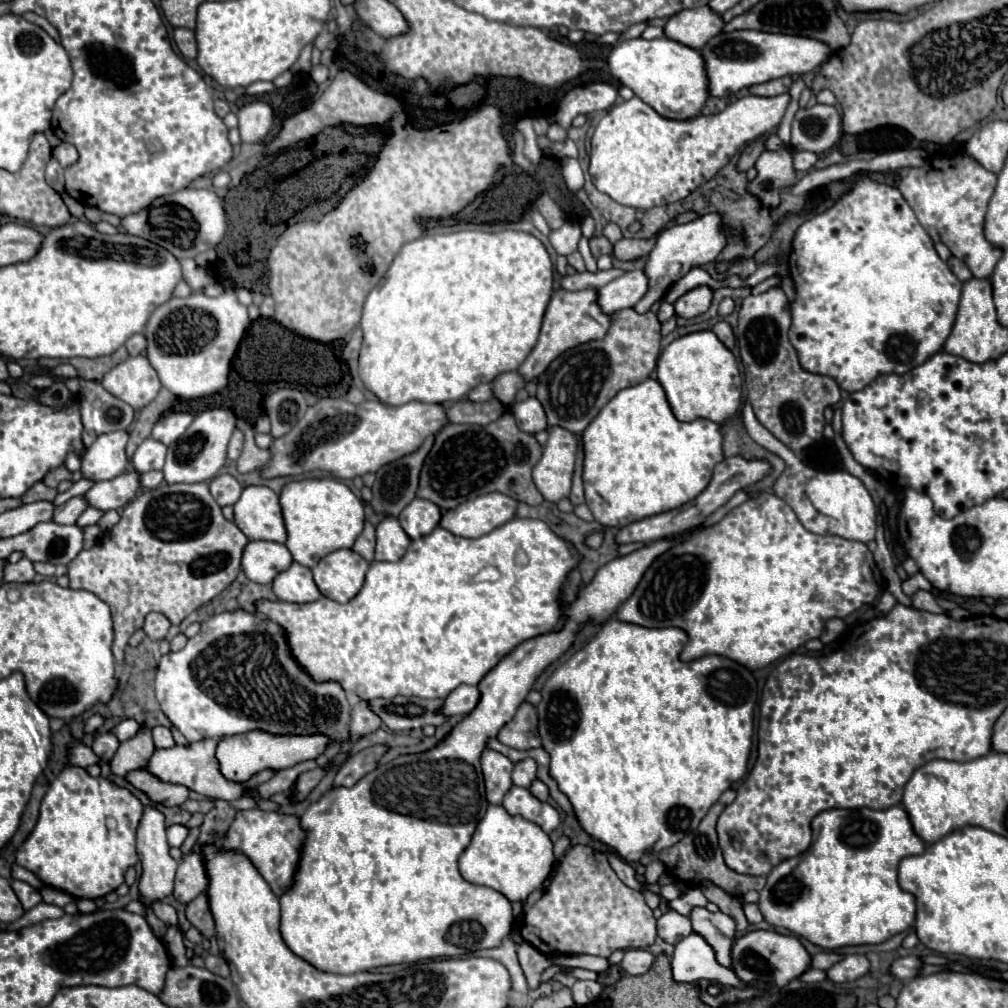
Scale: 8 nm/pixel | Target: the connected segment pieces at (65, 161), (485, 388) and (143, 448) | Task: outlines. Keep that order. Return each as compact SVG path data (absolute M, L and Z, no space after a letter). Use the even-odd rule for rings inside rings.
M62 141L58 147L54 147L54 159L56 159L62 167L68 167L68 165L72 165L72 163L78 159L78 151L76 151L74 145Z
M488 383L478 385L476 389L472 389L472 391L468 393L468 399L470 399L470 401L490 401L490 399L494 399L492 385L488 385Z
M146 439L134 453L132 465L138 473L146 473L152 469L162 469L164 467L164 457L166 457L166 445L156 441L156 439Z

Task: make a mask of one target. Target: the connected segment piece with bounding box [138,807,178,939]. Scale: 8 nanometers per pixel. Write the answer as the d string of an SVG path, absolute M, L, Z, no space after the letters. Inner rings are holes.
M144 809L144 817L142 823L138 827L138 857L142 863L142 877L138 881L138 893L140 893L140 901L146 907L146 915L144 919L148 921L150 929L156 933L158 939L164 937L166 927L154 913L152 913L152 901L160 901L168 895L172 895L172 887L174 887L174 875L176 875L176 867L178 863L168 855L168 841L166 841L166 827L164 827L164 815L158 809Z

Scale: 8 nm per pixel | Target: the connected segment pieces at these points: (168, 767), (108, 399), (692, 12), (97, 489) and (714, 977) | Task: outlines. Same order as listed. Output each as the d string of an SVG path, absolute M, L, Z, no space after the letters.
M214 739L194 741L194 743L188 743L188 745L174 745L170 749L156 749L142 769L152 773L152 775L156 775L156 777L160 777L160 781L184 785L190 791L196 791L196 793L200 793L200 795L204 795L208 799L226 799L226 801L242 797L246 787L258 787L260 783L268 781L274 775L274 771L266 769L266 771L260 771L258 775L254 775L246 785L232 783L232 781L228 781L228 779L224 779L220 775L218 761L214 757L214 749L216 749L216 741Z
M66 379L64 383L80 397L84 449L88 449L92 441L102 433L130 427L134 419L134 409L118 397L110 395L100 383L84 379Z
M698 7L672 15L664 25L664 35L692 49L702 49L712 37L716 37L716 33L722 31L722 27L724 21L720 15L710 11L710 7Z
M126 471L120 477L98 481L88 493L86 499L92 507L110 511L110 509L122 509L128 501L132 501L140 491L140 475L136 471Z
M690 933L680 943L676 943L672 955L672 975L678 983L694 983L694 981L718 981L726 987L746 989L734 971L716 963L712 947L696 933Z

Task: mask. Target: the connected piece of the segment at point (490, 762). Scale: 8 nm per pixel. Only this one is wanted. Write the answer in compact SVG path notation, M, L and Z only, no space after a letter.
M486 749L482 753L482 773L486 783L486 797L492 805L500 805L504 793L512 789L512 769L514 763L498 751Z

